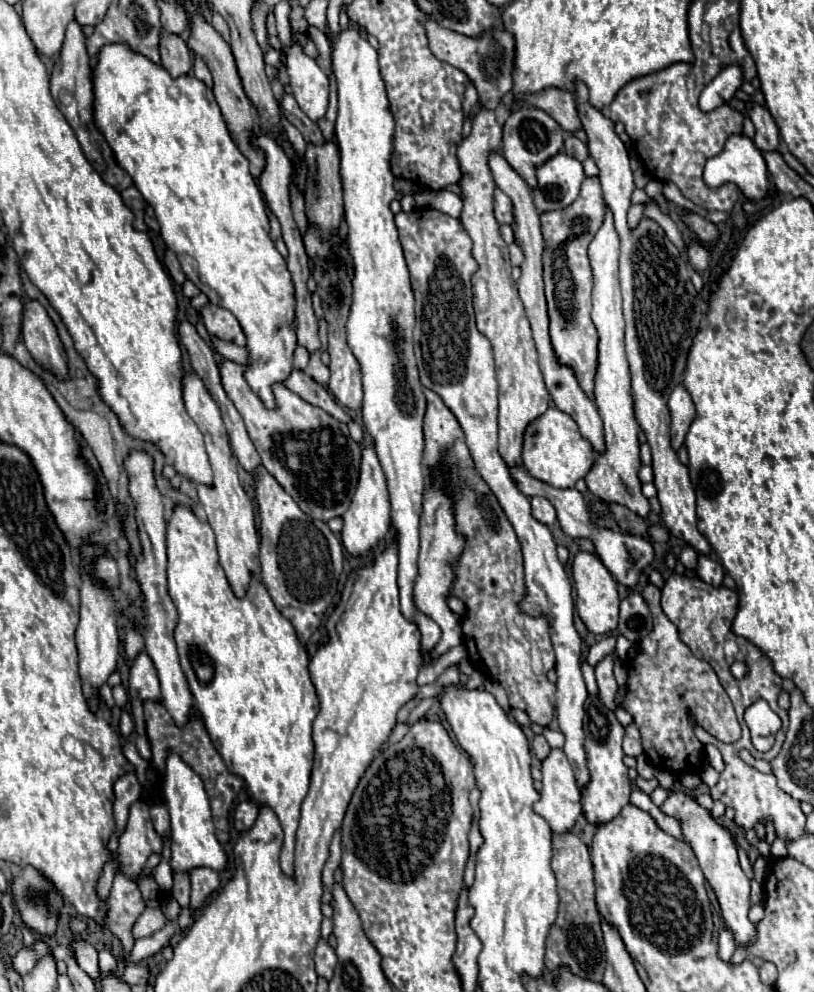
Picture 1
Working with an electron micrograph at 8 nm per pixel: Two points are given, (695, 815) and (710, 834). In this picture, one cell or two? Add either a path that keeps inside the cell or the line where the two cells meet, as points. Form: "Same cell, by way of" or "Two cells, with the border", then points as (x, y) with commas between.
Same cell, by way of (701, 825)

